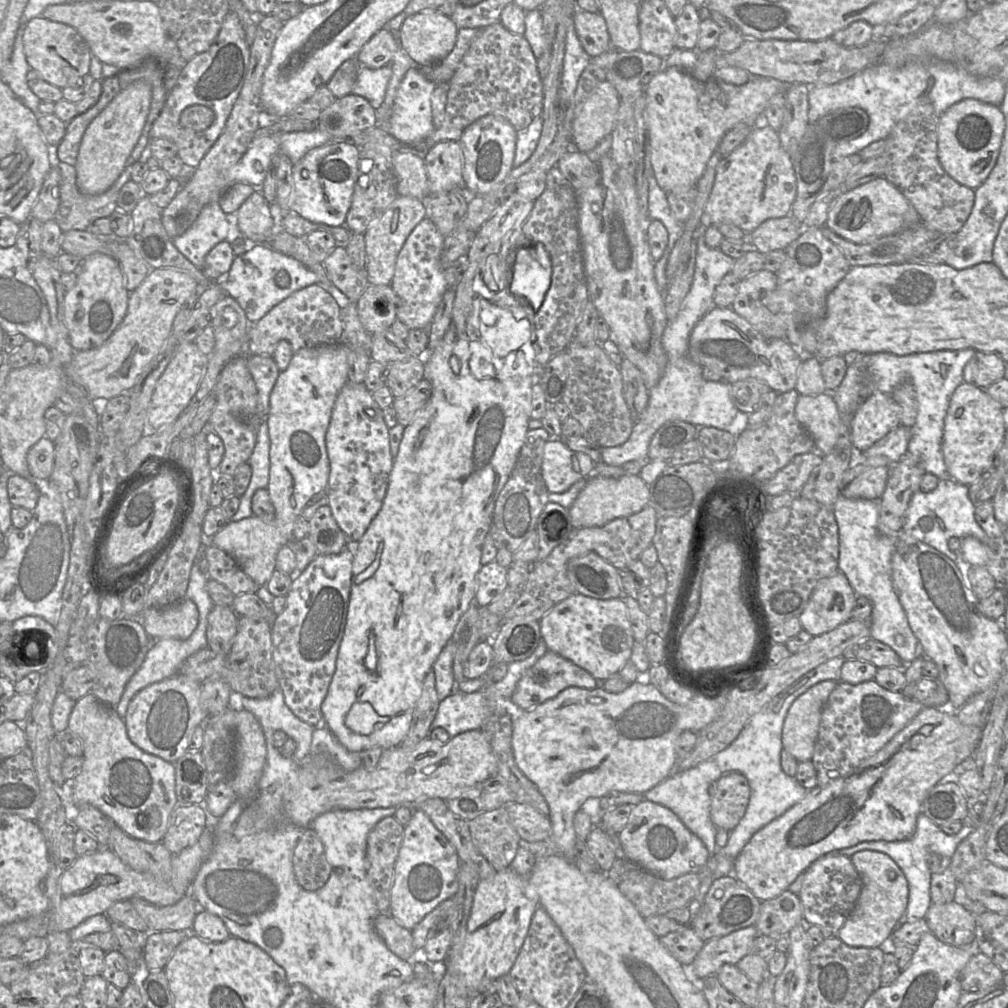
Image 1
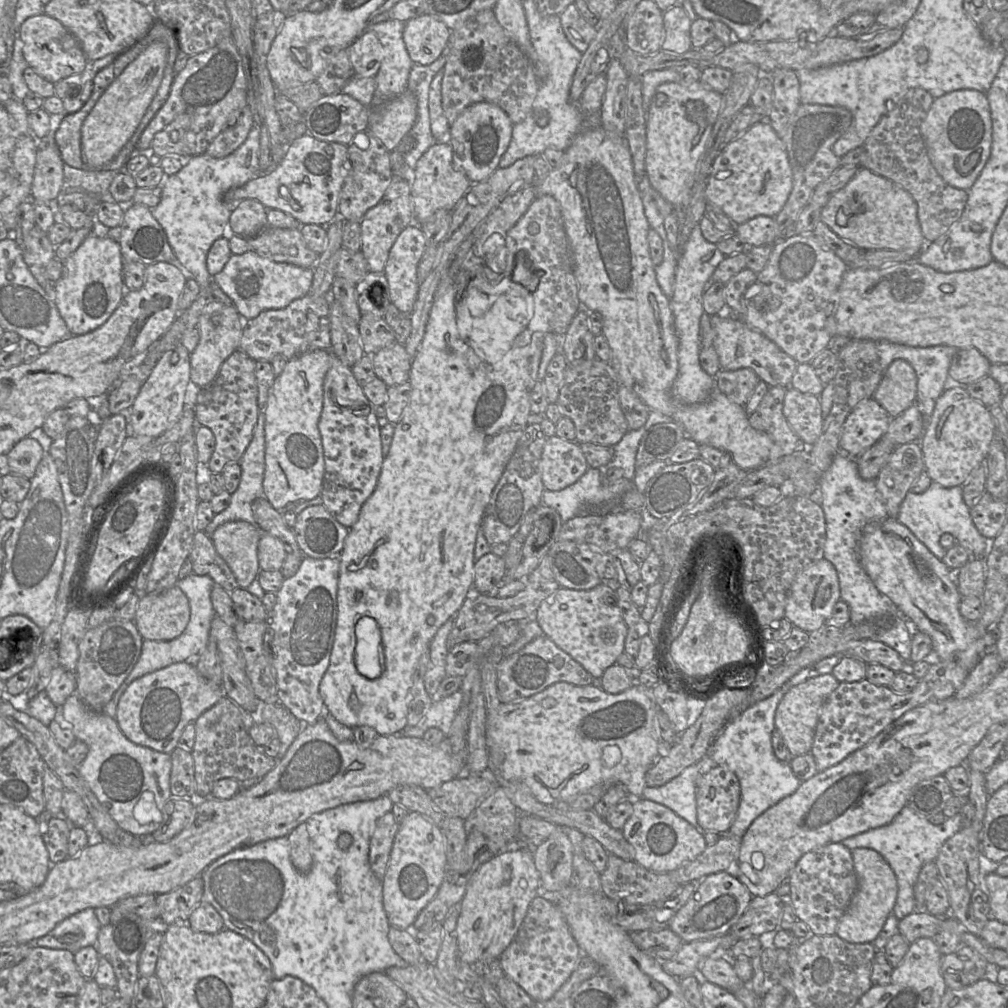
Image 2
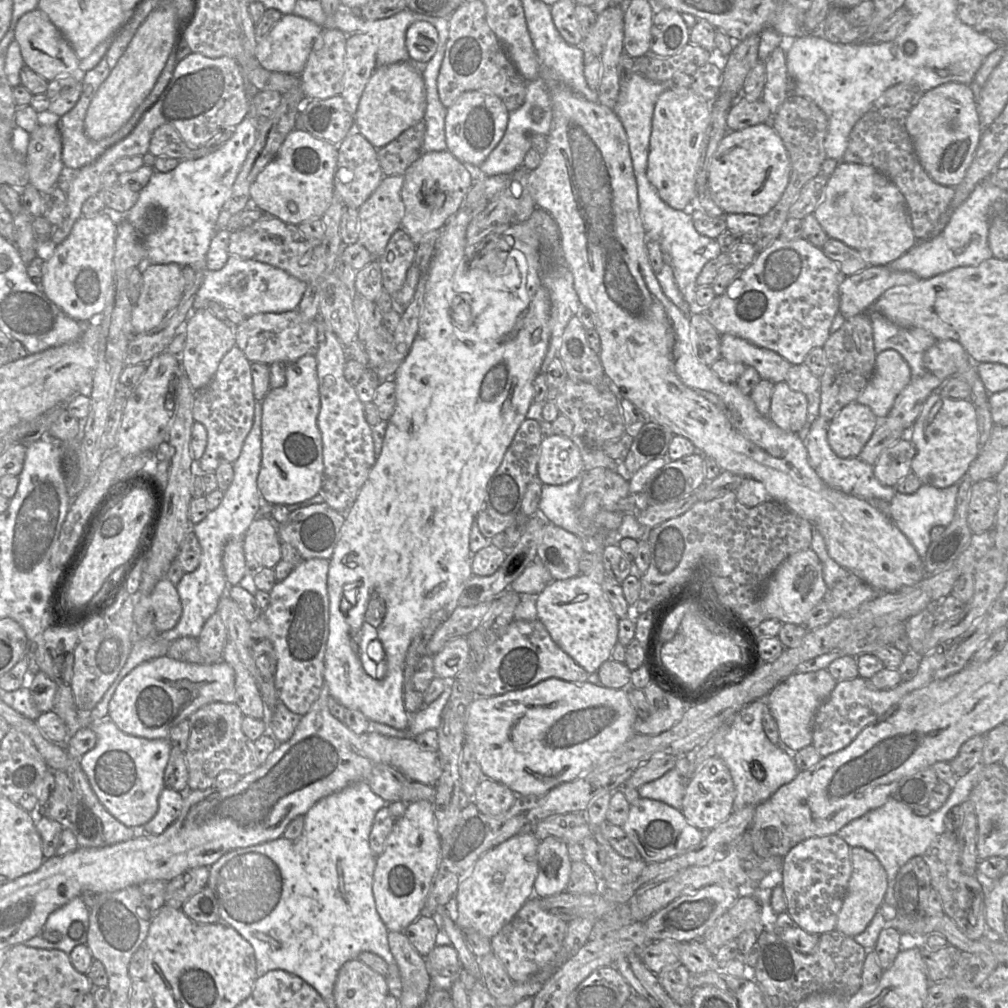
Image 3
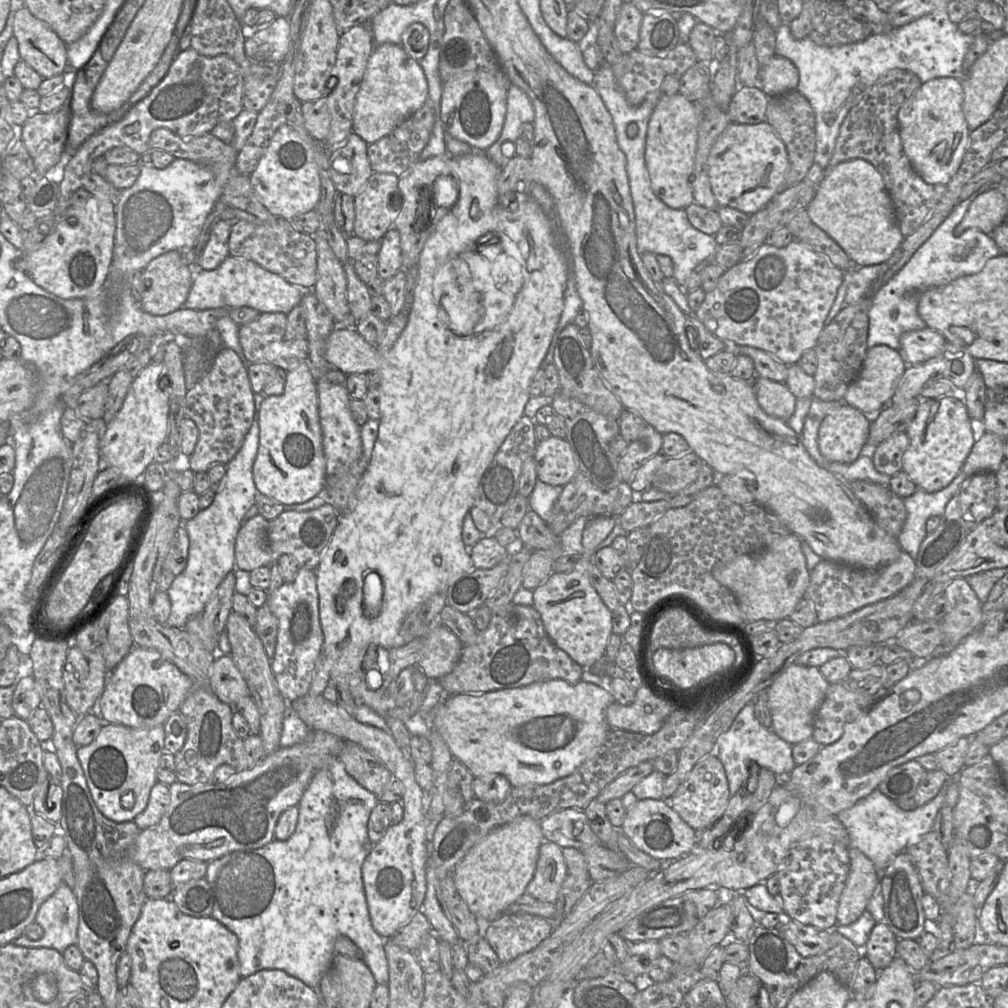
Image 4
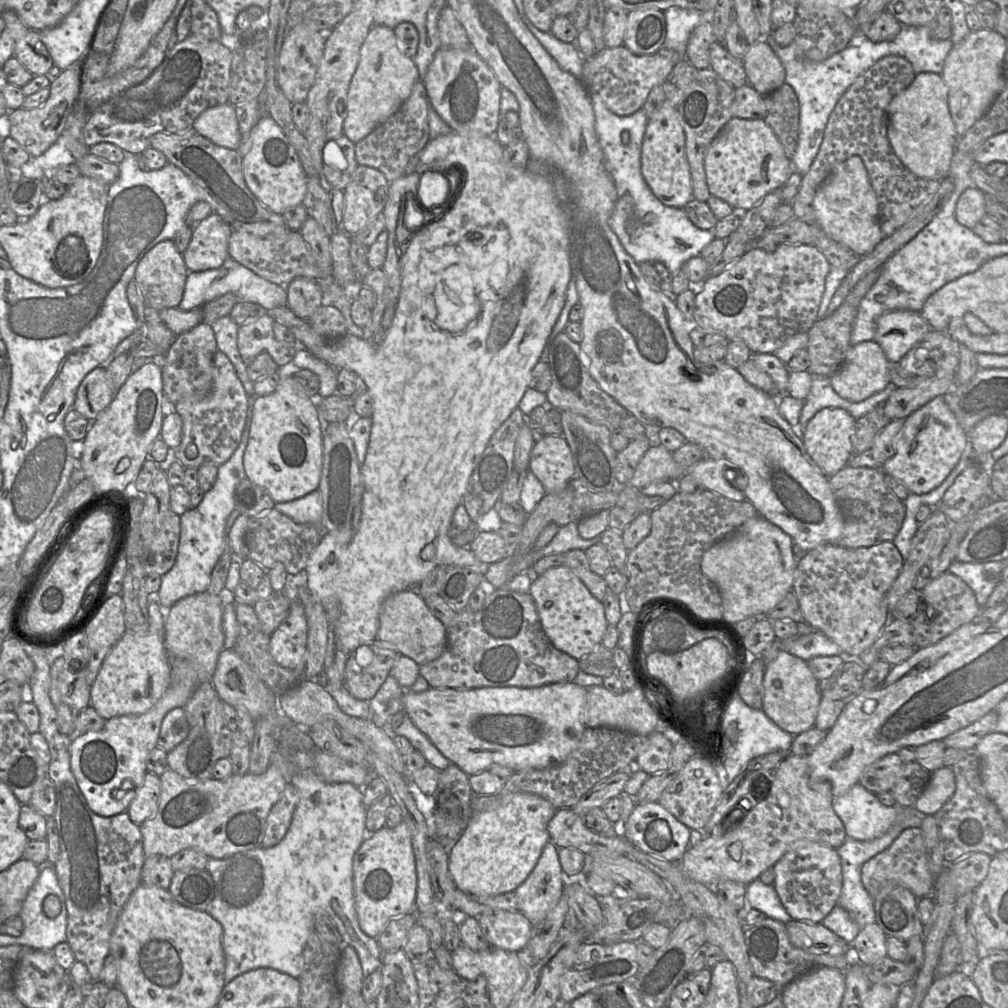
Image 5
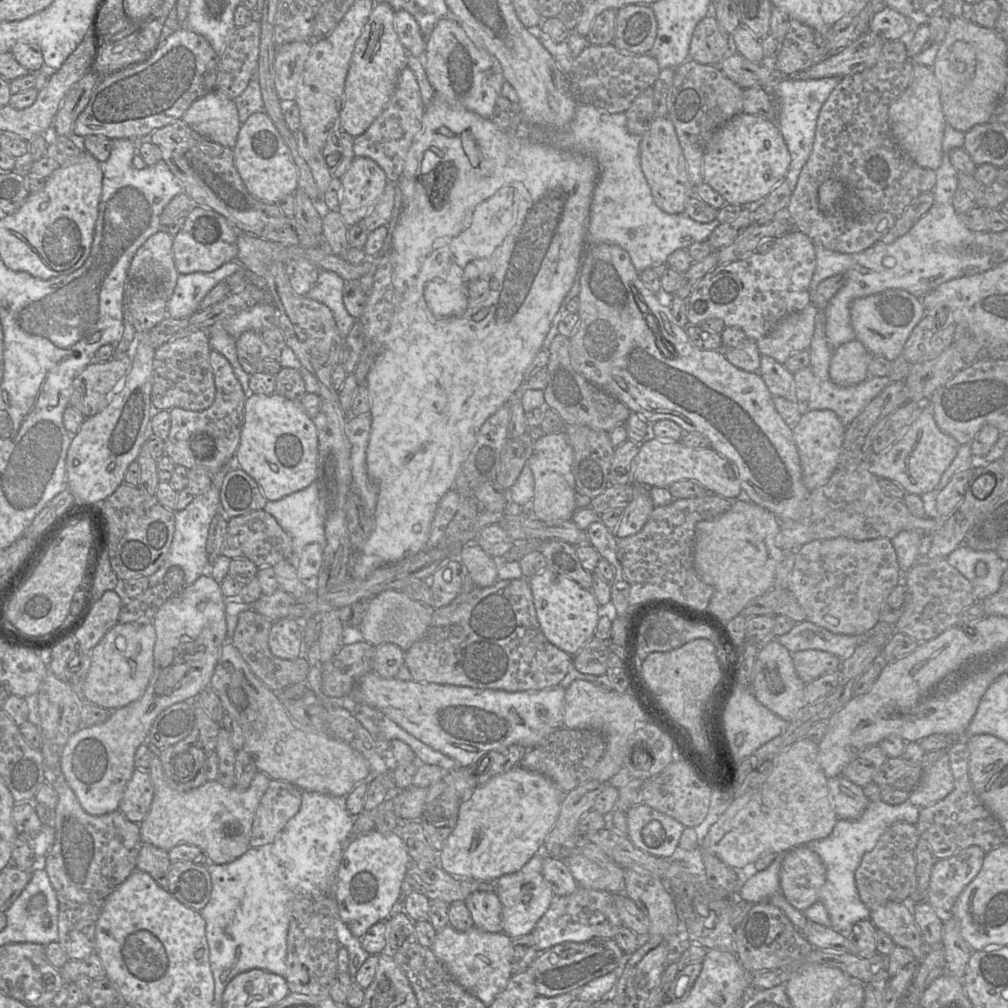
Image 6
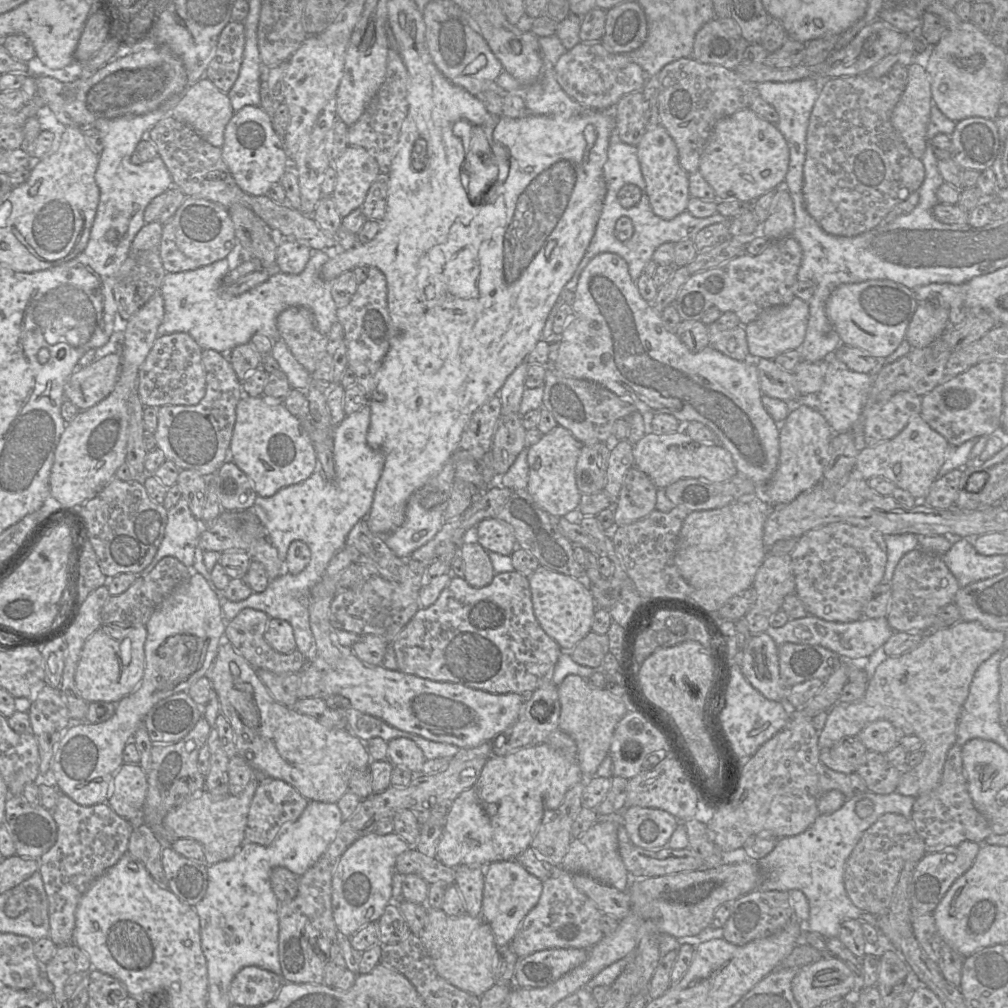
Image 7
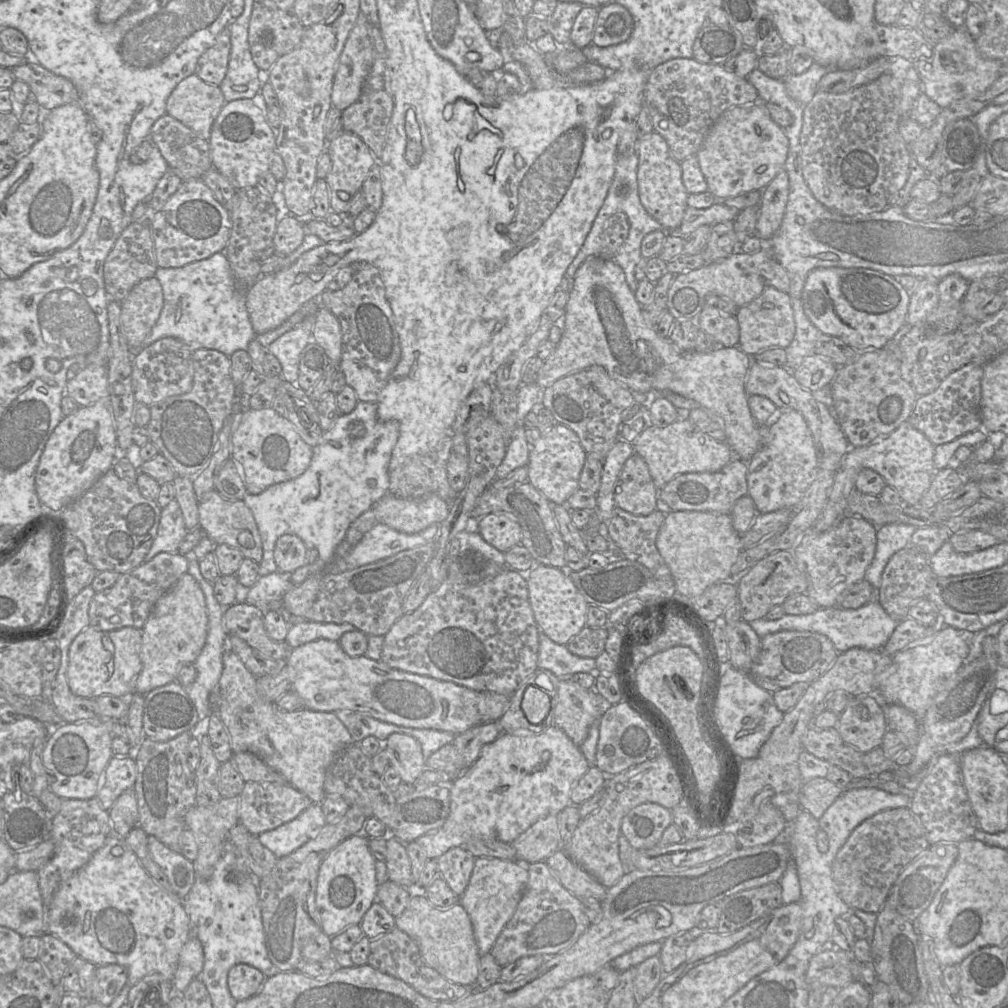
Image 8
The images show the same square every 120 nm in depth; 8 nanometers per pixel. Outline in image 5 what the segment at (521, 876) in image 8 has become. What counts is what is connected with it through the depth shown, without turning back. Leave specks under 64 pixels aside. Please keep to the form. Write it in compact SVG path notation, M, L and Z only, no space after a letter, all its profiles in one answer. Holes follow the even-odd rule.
M547 842L532 872L514 891L518 911L532 925L548 915L565 887L566 877L560 865L558 849L553 842Z

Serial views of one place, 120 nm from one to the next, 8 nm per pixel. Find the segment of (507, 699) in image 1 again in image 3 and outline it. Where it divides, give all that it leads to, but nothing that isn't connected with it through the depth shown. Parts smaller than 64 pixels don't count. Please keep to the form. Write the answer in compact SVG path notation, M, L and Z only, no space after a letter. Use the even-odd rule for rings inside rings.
M447 686L436 700L424 705L419 711L411 715L409 726L406 730L398 730L386 724L369 720L369 731L397 738L414 738L426 730L436 730L440 726L441 714L450 695L451 686Z

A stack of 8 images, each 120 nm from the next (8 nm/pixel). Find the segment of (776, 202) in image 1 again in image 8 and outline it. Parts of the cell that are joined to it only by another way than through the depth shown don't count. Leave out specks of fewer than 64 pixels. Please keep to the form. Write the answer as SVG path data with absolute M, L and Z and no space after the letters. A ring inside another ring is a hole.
M757 101L723 112L709 129L697 159L708 191L718 201L723 201L745 192L763 191L785 169L788 147L784 129L772 120L765 103Z

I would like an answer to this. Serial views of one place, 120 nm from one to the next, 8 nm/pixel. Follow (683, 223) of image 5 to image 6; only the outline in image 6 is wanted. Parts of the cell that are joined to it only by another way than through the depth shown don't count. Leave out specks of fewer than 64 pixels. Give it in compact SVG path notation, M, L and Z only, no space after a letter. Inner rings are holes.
M577 104L574 117L565 128L528 122L528 140L538 141L561 150L567 148L571 152L591 157L596 161L599 172L590 206L587 246L607 243L621 247L628 252L633 266L640 273L645 269L666 264L668 256L677 249L687 249L693 243L707 241L720 223L717 219L709 223L700 223L685 213L665 213L656 205L641 168L639 146L642 137L629 133L626 122L624 112L610 113L593 105Z

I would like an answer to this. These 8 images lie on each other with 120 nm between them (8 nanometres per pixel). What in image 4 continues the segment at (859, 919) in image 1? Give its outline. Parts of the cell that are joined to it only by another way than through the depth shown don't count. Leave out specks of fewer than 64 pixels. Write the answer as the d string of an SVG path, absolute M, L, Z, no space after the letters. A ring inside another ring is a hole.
M849 848L850 869L840 895L838 925L855 922L867 908L871 896L879 891L879 879L873 862L860 850Z

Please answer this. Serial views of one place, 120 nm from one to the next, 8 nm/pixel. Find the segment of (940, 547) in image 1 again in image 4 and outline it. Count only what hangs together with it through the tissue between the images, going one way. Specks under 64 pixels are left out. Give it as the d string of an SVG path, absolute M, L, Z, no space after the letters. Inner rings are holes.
M960 471L945 488L936 492L926 492L917 488L909 497L903 499L907 512L906 520L897 542L902 551L915 560L921 542L927 532L926 521L931 516L942 516L949 500L958 492L960 485L967 475Z

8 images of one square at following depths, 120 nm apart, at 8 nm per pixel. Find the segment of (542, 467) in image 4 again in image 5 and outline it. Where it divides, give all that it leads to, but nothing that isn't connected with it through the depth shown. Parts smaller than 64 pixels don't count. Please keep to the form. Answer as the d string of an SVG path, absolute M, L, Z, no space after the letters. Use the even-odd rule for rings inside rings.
M546 435L536 442L532 448L528 470L542 483L547 494L562 491L575 477L572 453L564 436Z

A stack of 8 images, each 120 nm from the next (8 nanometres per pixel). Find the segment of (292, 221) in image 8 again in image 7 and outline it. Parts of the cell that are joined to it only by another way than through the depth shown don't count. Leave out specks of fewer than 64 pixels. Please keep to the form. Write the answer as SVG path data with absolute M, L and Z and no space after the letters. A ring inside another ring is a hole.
M279 238L276 267L285 274L300 274L311 257L311 249L292 238Z

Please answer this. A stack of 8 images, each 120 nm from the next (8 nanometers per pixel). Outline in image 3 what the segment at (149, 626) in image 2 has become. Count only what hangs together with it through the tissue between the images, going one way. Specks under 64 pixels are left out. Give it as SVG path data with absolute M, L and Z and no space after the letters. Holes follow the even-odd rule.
M161 578L150 593L154 613L154 626L161 633L175 627L182 614L182 605L176 585Z

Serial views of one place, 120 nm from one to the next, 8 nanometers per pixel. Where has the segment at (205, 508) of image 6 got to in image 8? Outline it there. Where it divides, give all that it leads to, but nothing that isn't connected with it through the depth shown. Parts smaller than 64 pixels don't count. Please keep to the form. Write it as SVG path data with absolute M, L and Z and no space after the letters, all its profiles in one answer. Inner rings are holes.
M174 499L161 509L157 535L143 562L148 562L160 552L178 553L179 544L187 533L181 509Z

